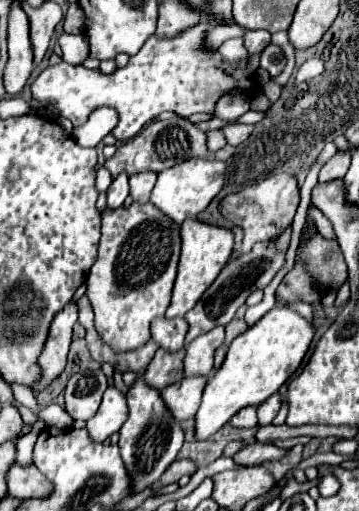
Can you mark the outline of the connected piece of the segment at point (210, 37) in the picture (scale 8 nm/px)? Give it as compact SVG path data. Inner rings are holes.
M237 24L231 26L211 26L205 34L205 48L217 50L227 38L235 38L235 36L243 36L243 28Z

